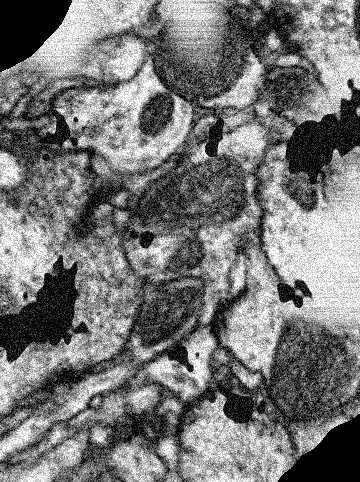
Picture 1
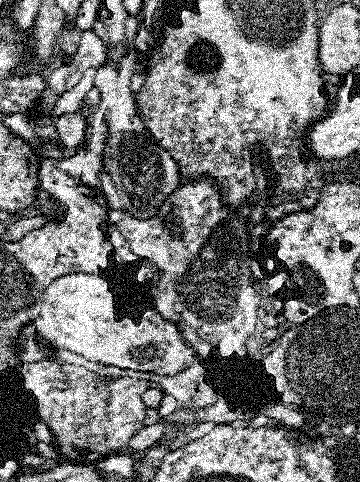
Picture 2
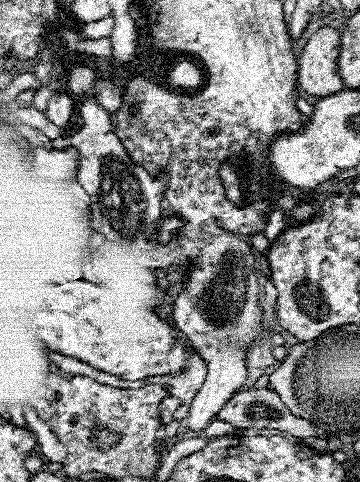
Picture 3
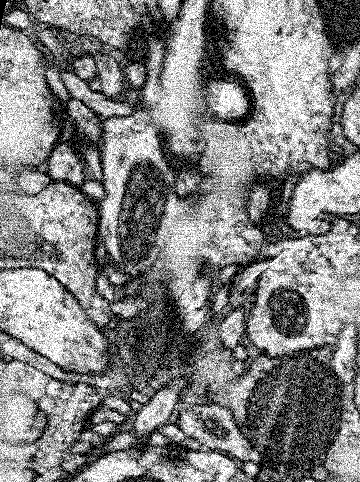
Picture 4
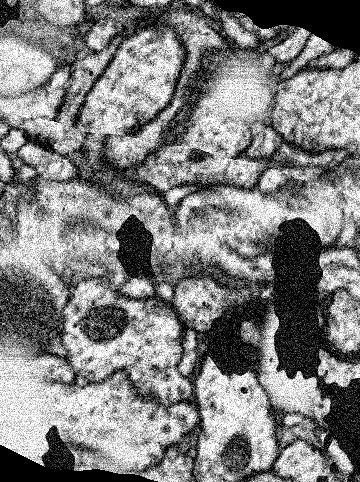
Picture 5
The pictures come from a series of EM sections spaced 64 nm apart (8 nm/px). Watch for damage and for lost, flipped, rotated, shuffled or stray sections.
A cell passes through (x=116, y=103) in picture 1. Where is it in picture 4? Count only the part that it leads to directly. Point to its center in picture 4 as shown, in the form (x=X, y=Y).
(x=299, y=303)

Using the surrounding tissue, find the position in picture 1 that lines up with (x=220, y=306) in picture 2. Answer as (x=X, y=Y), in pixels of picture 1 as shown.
(x=221, y=170)

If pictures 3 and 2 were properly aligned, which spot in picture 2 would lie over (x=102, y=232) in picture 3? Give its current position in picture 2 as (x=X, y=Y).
(x=122, y=213)

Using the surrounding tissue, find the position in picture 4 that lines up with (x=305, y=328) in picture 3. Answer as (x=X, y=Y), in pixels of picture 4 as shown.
(x=274, y=341)

